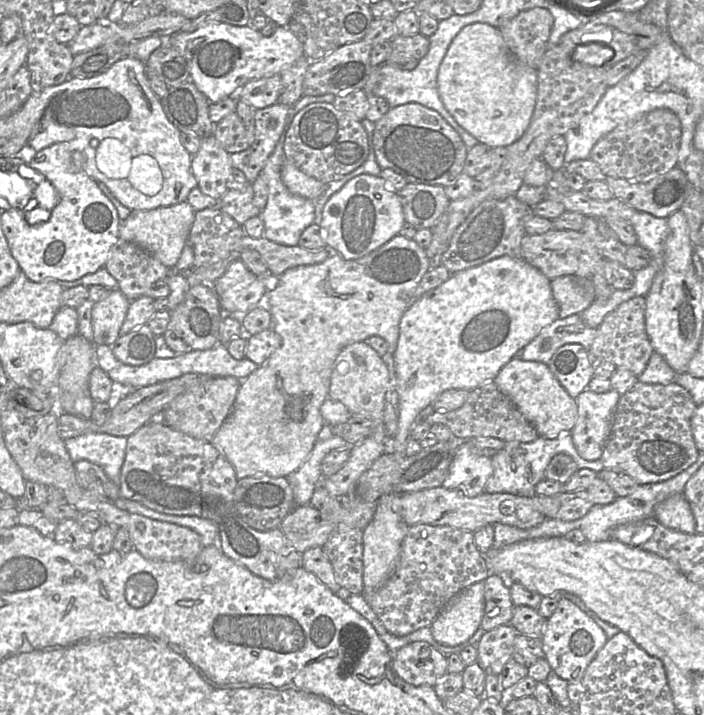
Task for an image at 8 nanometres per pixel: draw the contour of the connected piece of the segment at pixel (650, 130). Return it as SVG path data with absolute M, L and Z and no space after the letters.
M655 109L599 139L591 150L590 159L606 176L647 183L677 166L680 140L679 117L669 109Z

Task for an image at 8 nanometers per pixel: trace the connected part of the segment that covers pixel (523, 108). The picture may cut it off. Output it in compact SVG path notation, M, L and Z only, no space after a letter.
M472 23L453 39L439 66L440 99L455 121L489 149L507 147L527 130L537 97L537 70L517 62L498 28Z

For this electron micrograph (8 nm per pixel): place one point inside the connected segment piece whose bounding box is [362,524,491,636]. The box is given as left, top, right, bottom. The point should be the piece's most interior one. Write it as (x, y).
(436, 562)

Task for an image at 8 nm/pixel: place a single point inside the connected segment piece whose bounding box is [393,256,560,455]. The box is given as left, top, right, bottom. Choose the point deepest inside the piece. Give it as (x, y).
(459, 335)

